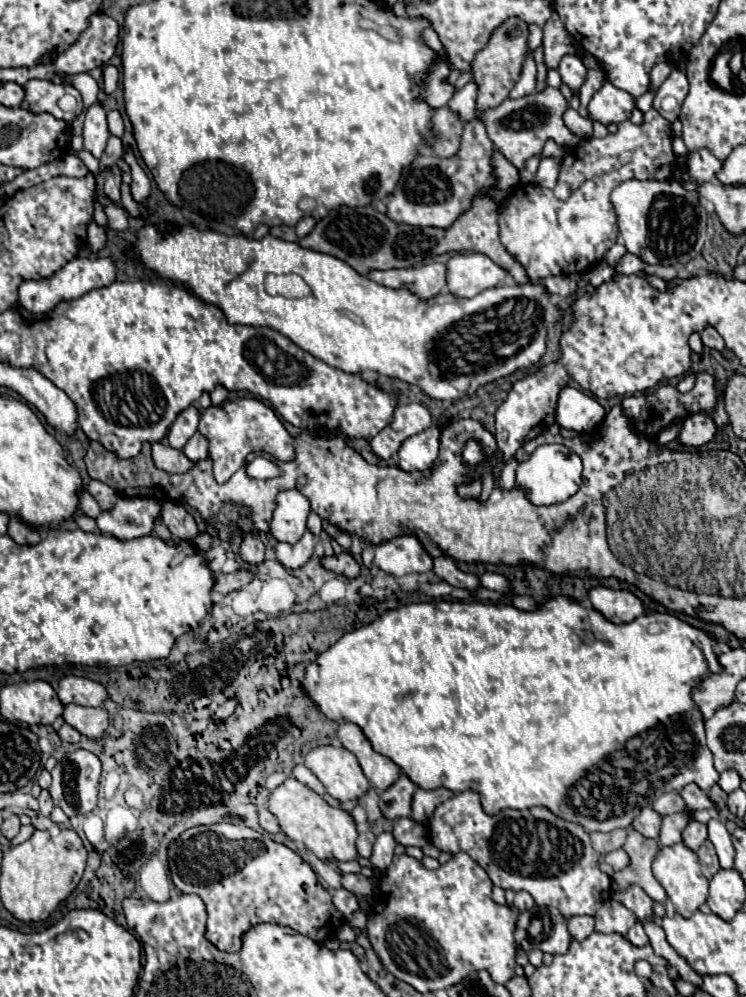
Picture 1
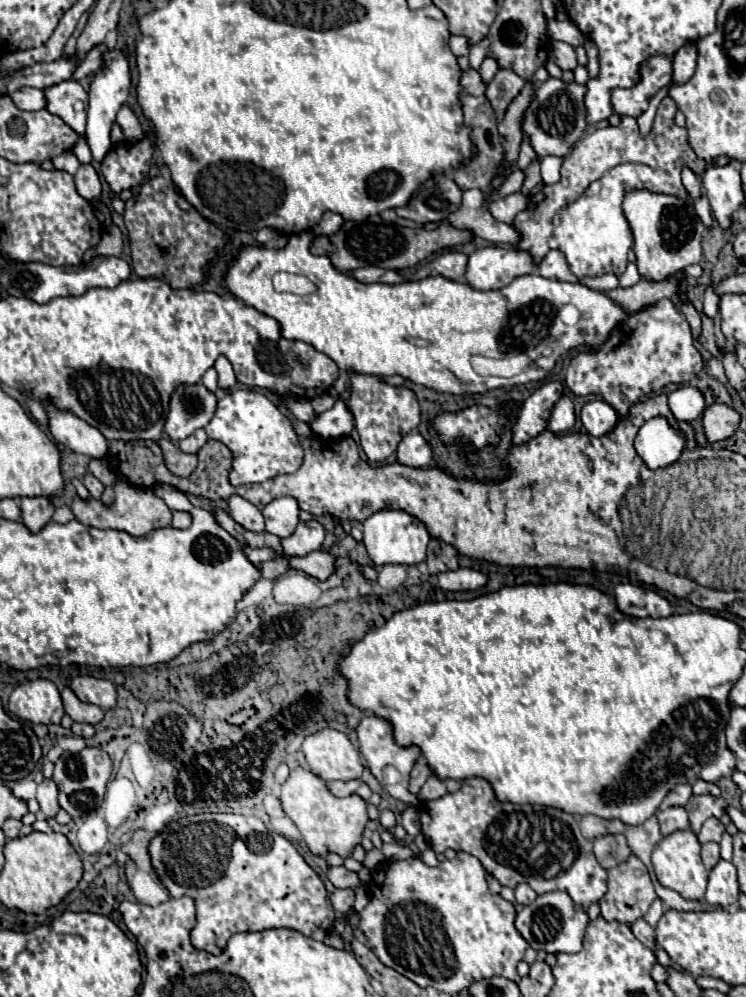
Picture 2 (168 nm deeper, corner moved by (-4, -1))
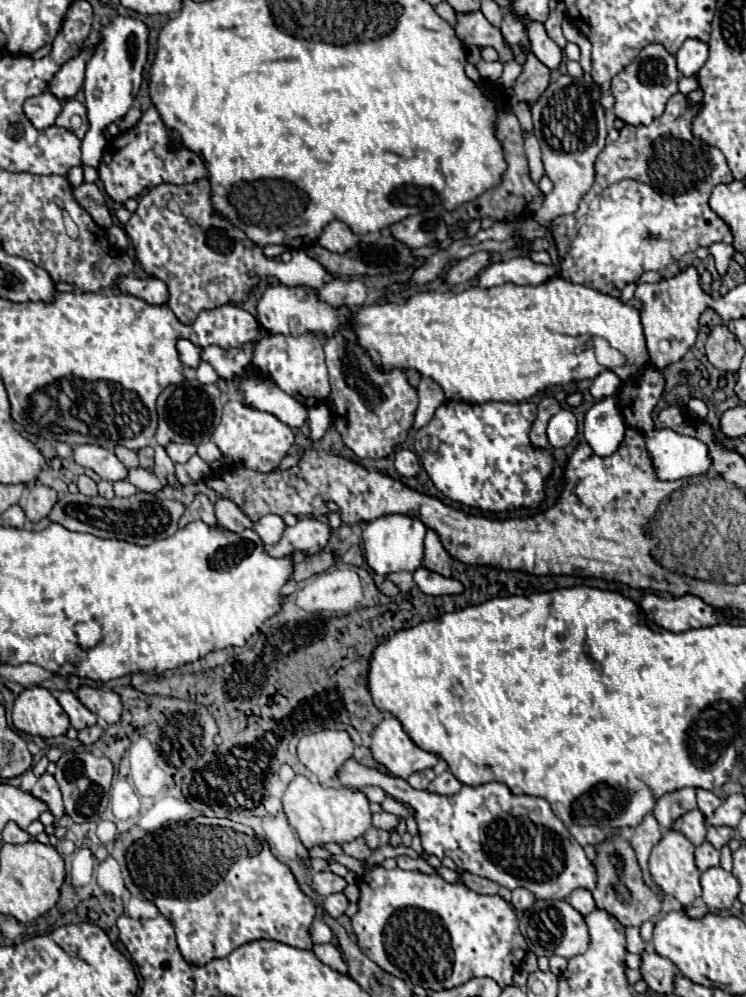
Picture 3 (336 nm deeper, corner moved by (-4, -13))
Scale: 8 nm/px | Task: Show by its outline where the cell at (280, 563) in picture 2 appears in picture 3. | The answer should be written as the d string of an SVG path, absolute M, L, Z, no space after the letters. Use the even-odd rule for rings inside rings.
M325 550L323 552L317 552L313 556L307 556L303 562L299 562L295 566L293 580L295 582L301 582L301 580L305 580L309 576L315 576L319 572L325 572L327 568L335 566L335 560L337 560L337 556L333 552L325 552Z

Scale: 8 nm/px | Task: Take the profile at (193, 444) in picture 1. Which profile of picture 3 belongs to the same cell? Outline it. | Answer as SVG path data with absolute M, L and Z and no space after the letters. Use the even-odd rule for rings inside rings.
M175 442L165 446L165 450L173 462L187 462L197 452L193 444L175 444Z

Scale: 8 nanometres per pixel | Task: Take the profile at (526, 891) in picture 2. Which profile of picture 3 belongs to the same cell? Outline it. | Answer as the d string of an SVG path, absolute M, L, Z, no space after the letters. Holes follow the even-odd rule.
M525 888L513 890L511 904L515 906L515 910L527 910L529 906L533 906L533 902L535 902L535 896L529 890L525 890Z

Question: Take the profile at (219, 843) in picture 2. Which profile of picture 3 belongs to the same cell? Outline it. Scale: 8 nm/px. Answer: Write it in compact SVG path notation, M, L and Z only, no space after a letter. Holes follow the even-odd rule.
M199 816L187 824L179 822L161 832L145 834L127 848L125 860L133 884L165 918L171 920L179 952L189 964L205 966L213 958L225 958L235 948L261 938L277 940L303 950L313 948L309 926L315 916L315 906L299 890L291 870L271 854L269 844L249 826L227 818Z

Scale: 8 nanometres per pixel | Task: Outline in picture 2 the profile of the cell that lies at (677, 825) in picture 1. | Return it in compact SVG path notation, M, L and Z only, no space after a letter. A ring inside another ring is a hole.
M691 796L689 802L685 804L685 810L689 814L689 830L699 832L703 822L711 816L721 818L725 814L727 802L723 798L713 798L713 796Z

